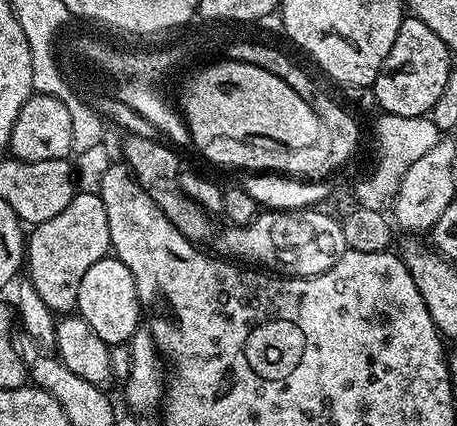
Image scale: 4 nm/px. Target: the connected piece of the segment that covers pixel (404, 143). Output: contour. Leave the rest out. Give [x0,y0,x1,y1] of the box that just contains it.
[323,113,441,216]

